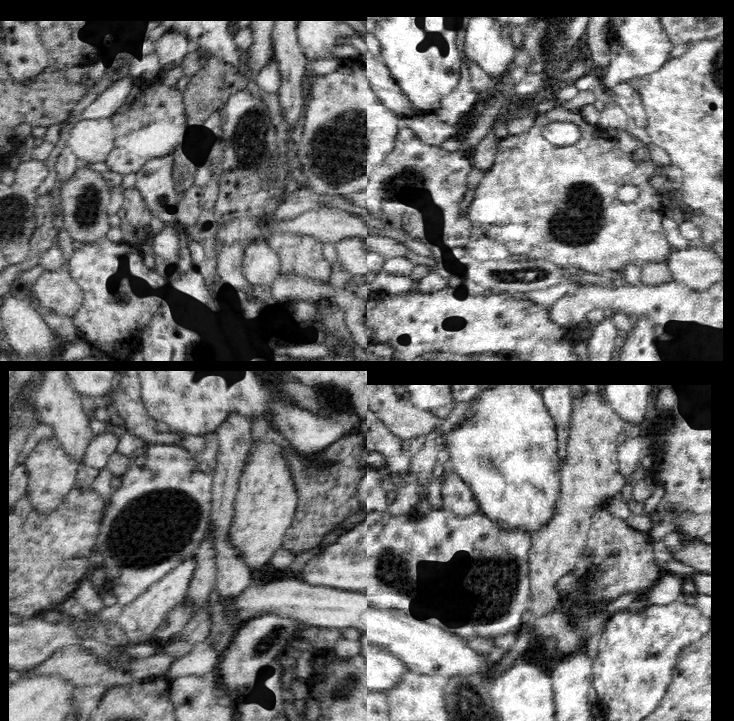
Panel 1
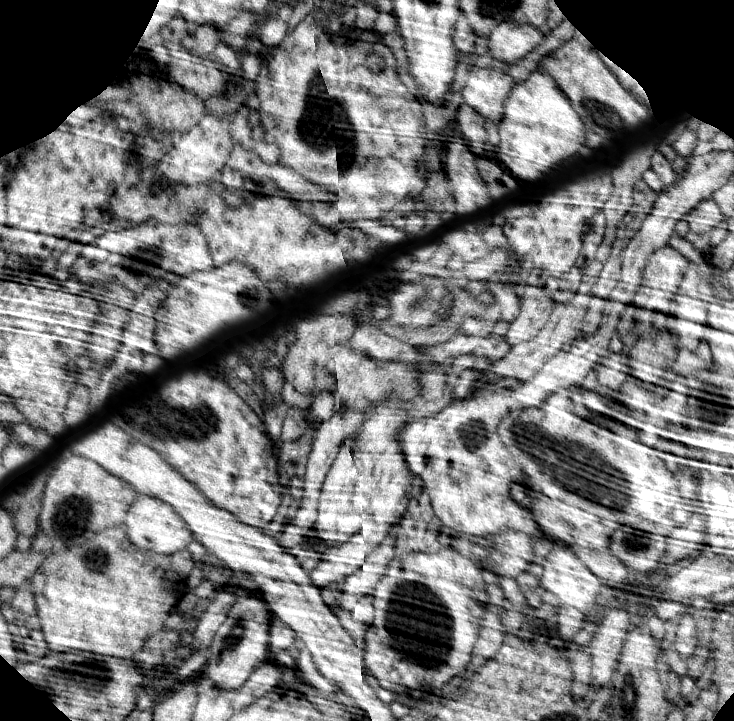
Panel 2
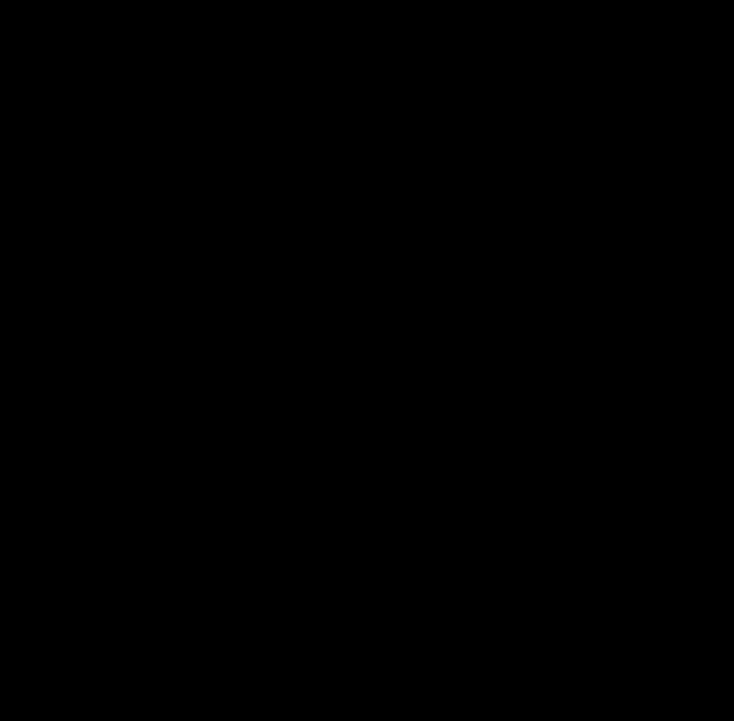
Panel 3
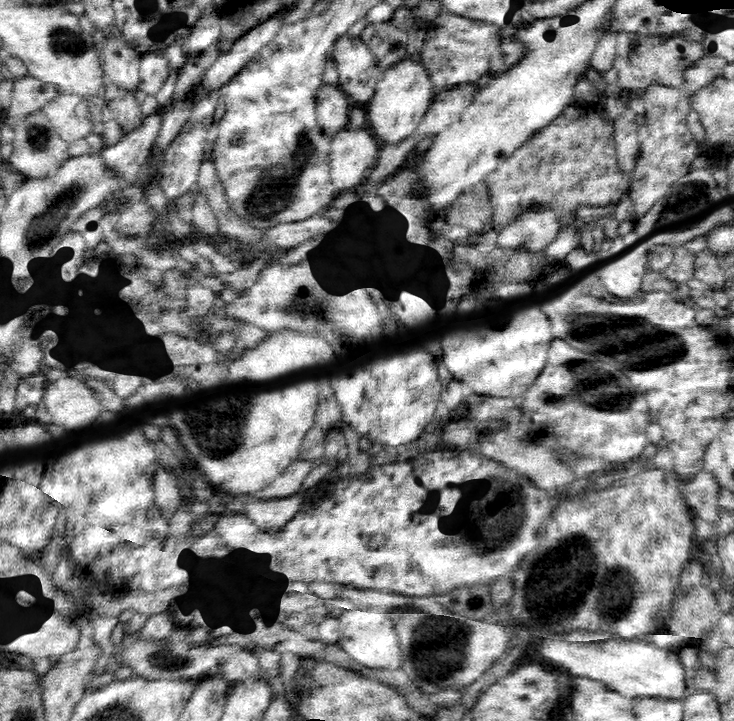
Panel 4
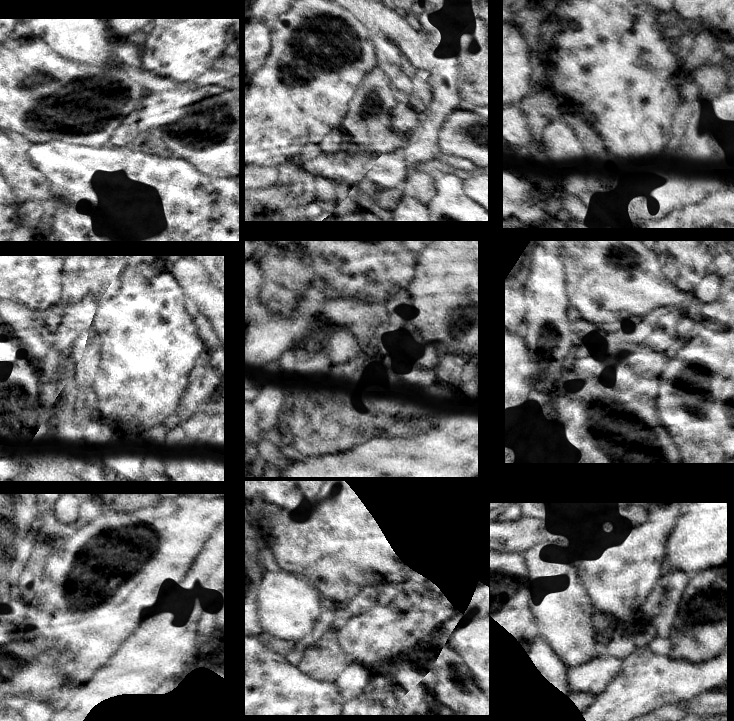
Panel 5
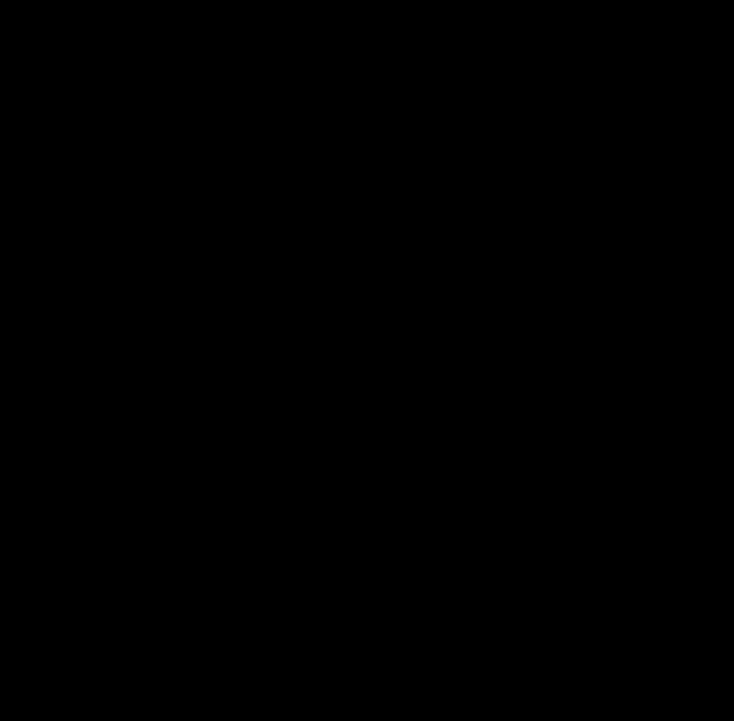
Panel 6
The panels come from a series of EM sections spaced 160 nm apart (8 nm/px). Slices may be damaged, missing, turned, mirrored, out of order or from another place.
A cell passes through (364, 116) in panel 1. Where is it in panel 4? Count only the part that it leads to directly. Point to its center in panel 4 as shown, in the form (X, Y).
(352, 152)

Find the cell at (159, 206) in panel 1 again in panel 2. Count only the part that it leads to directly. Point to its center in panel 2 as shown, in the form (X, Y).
(662, 275)

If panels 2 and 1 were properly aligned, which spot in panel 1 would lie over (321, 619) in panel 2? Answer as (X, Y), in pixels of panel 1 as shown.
(199, 603)

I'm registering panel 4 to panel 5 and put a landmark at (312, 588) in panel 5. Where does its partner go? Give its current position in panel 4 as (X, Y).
(355, 670)

